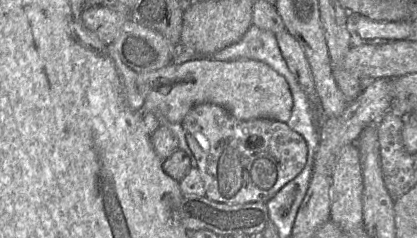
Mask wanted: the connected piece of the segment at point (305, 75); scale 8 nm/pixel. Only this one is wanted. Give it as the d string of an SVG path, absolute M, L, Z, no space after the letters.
M286 29L275 35L281 53L290 71L294 74L305 92L313 110L316 123L321 128L328 117L324 112L321 99L317 93L308 59L299 42Z

